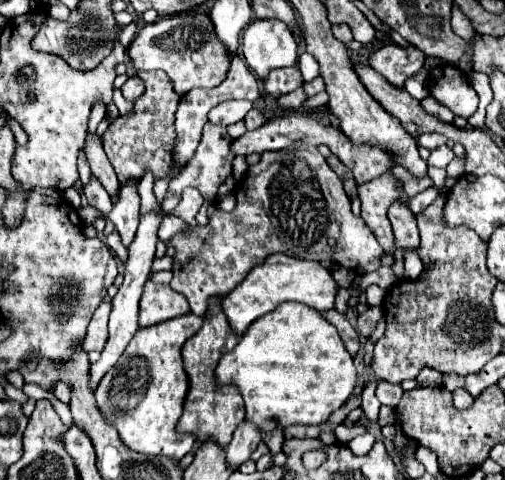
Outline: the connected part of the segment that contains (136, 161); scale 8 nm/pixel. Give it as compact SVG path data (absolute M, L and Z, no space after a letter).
M137 72L137 76L145 82L143 96L135 102L135 112L127 116L119 116L103 134L103 148L109 156L119 182L125 180L141 180L147 168L153 170L155 178L165 178L171 174L171 150L175 144L175 110L179 104L179 94L175 94L171 80L163 72Z

